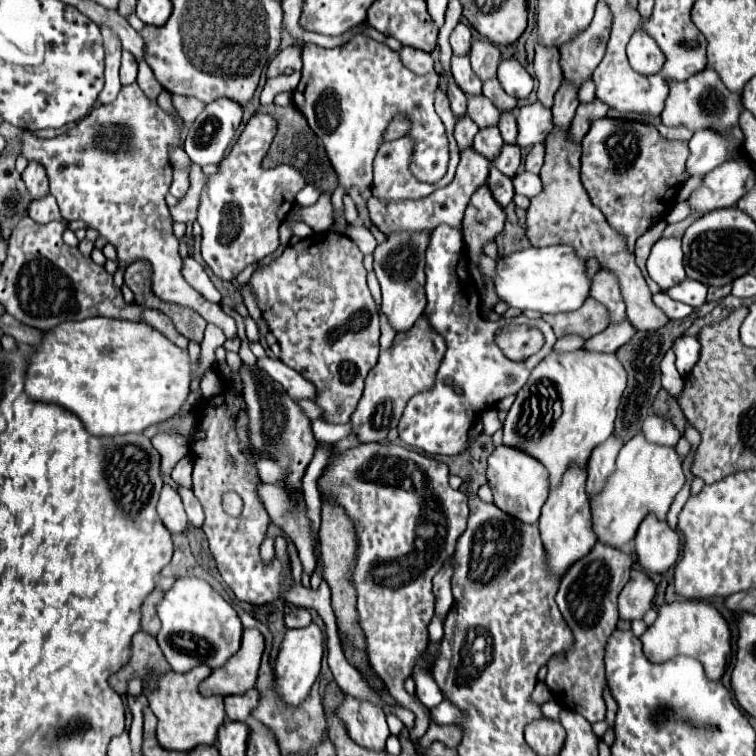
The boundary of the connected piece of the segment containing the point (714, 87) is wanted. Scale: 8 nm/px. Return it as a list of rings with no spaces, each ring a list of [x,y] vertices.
[[[705,69],[687,81],[669,83],[669,97],[665,101],[665,111],[661,113],[661,121],[667,127],[687,127],[689,131],[711,129],[727,135],[733,127],[739,125],[739,117],[743,111],[741,95],[729,91],[715,69]]]

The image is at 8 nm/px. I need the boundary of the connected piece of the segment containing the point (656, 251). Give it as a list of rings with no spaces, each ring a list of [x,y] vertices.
[[[659,239],[651,249],[647,271],[649,277],[661,287],[661,291],[667,291],[669,287],[681,283],[685,279],[681,239]]]

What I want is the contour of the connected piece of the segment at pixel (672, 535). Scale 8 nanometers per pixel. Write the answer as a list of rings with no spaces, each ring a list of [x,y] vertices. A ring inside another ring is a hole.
[[[649,513],[635,537],[635,551],[643,569],[651,573],[665,573],[671,569],[681,553],[681,535],[671,529],[667,521],[659,521]]]

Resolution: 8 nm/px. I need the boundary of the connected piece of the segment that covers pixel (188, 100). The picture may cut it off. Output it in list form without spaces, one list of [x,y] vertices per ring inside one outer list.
[[[179,95],[173,97],[173,107],[177,109],[177,113],[185,121],[185,125],[189,125],[191,119],[197,117],[205,109],[205,105],[201,105],[197,99],[193,99],[193,97],[179,97]]]

